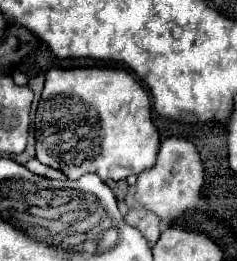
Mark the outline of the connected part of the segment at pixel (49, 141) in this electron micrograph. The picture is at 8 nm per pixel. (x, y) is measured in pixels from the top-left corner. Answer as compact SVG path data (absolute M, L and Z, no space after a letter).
M51 68L45 78L45 88L43 96L37 108L35 116L35 138L37 138L37 160L43 162L45 166L51 166L55 170L61 170L69 180L79 180L83 174L93 172L101 180L125 180L129 174L139 174L139 170L145 170L147 166L151 168L155 164L155 156L159 150L159 134L151 122L151 102L143 86L125 70L105 70L105 68L77 68L77 70L61 70L61 68Z

